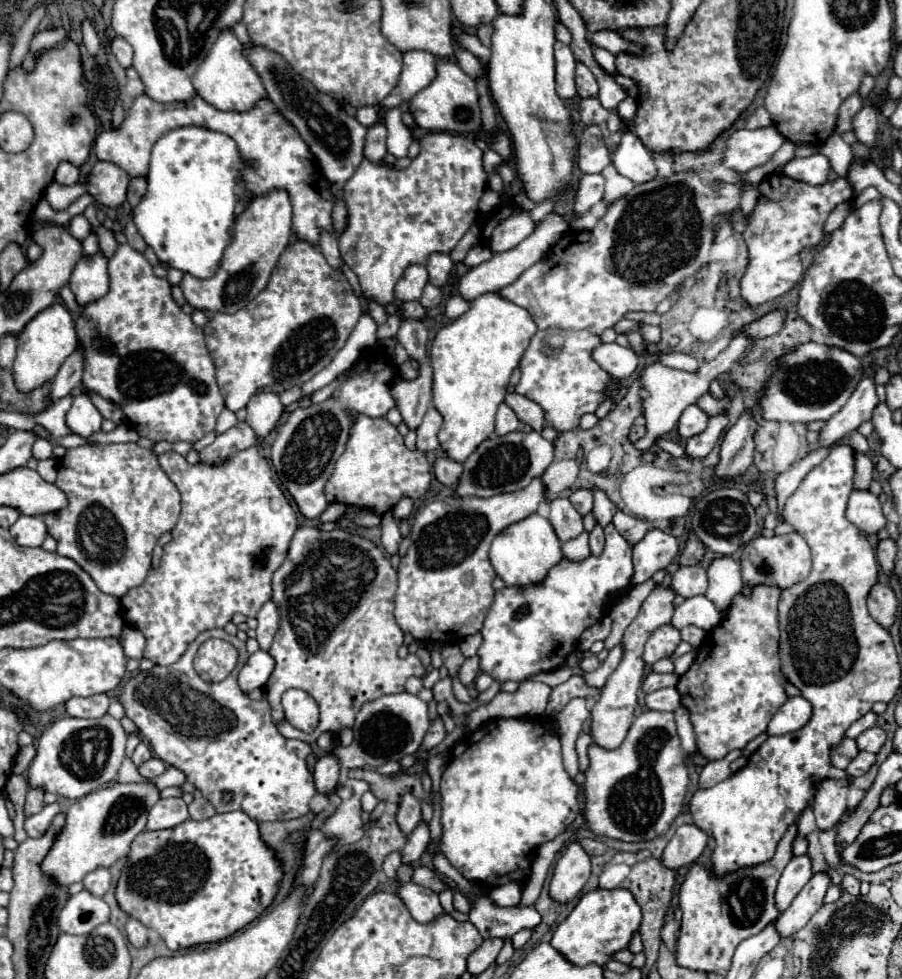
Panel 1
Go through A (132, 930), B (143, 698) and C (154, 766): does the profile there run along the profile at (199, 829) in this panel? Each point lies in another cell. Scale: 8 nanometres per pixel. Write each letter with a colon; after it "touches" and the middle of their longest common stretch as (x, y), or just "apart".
A: touches (138, 920)
B: touches (243, 812)
C: apart

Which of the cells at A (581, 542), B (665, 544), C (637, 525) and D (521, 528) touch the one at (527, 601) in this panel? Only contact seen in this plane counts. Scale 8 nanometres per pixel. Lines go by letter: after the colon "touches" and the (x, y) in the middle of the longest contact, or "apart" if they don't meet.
A: touches (575, 561)
B: touches (632, 566)
C: touches (621, 535)
D: touches (536, 582)

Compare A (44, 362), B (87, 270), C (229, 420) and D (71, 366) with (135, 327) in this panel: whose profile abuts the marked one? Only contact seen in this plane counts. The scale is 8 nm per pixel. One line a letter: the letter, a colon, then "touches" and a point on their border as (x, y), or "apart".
A: touches (76, 332)
B: touches (108, 287)
C: touches (217, 419)
D: touches (83, 362)

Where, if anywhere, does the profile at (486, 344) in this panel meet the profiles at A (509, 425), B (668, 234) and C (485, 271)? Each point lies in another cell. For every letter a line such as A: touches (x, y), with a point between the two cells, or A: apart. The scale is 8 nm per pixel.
A: touches (495, 417)
B: touches (531, 318)
C: touches (483, 294)

